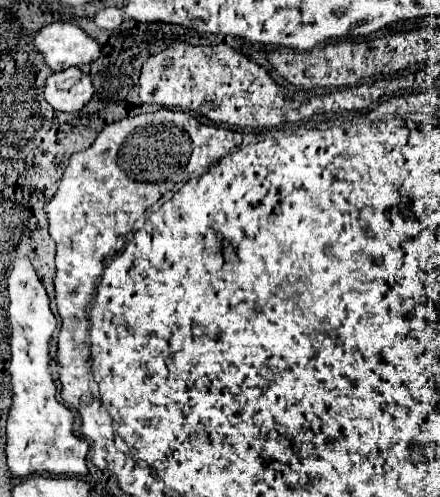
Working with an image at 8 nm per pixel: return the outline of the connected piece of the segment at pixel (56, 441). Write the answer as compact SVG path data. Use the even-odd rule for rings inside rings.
M27 258L11 262L7 276L9 322L11 322L11 384L13 406L7 420L7 464L13 476L23 478L33 472L49 474L87 474L85 456L89 444L73 436L73 412L57 400L57 388L49 372L49 340L55 332L55 316L49 308L47 292Z

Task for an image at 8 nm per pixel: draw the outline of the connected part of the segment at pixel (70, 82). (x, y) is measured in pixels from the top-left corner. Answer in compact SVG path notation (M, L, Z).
M79 68L55 72L45 82L45 100L59 112L77 112L93 98L93 82Z

